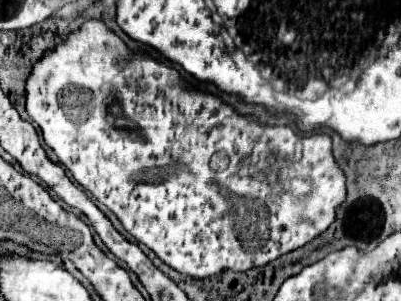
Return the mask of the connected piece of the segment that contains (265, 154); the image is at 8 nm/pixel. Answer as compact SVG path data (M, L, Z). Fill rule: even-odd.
M95 19L85 21L83 27L71 33L65 43L47 51L43 59L33 65L33 73L27 79L27 113L41 127L45 143L57 153L59 163L63 163L73 173L75 181L81 183L81 187L87 189L91 195L95 195L103 205L107 205L139 243L147 245L161 261L165 261L169 267L183 275L203 279L217 275L225 269L247 271L253 267L261 267L297 247L303 247L305 243L321 235L335 221L335 207L345 201L345 175L333 159L331 139L327 135L299 136L288 125L267 127L257 123L255 119L241 117L219 97L187 89L175 69L153 61L141 51L129 51L127 45L113 31L109 31L101 21ZM215 155L223 157L223 167L213 165Z

